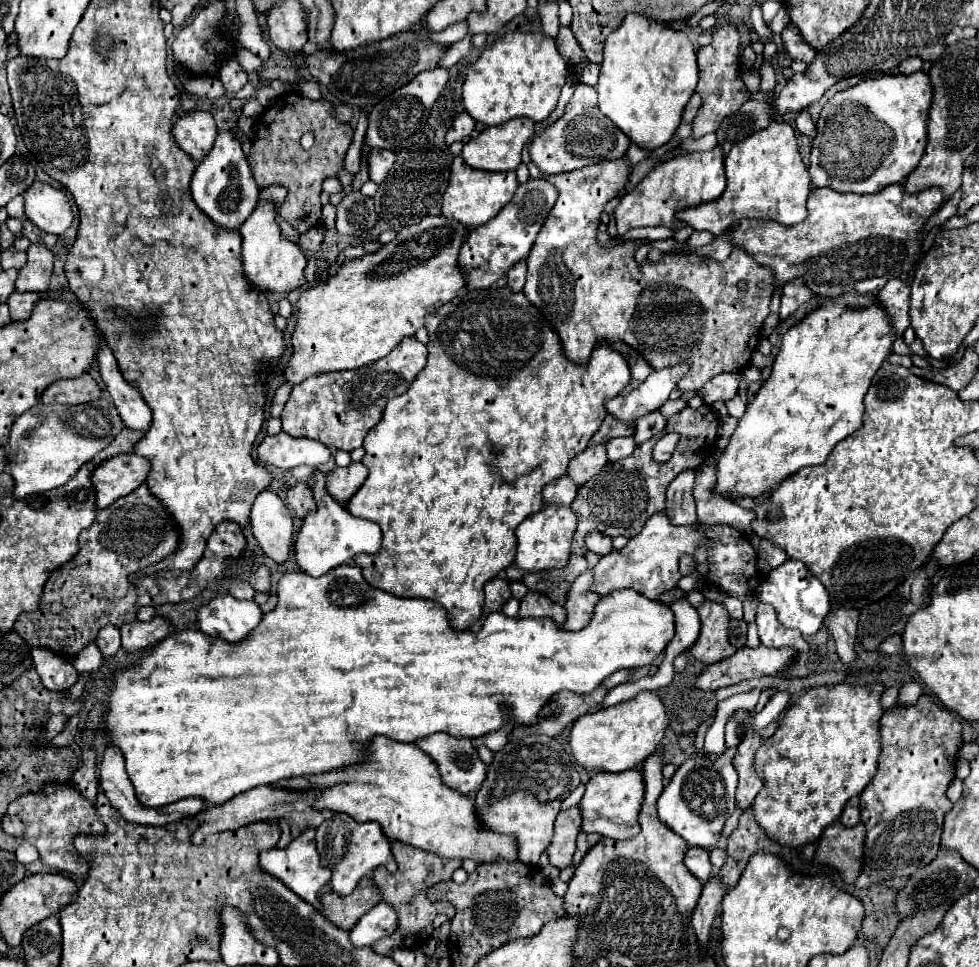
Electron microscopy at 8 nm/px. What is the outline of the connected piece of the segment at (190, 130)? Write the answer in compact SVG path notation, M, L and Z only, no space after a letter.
M193 111L173 125L175 141L177 145L193 159L201 161L213 147L217 127L211 117L211 113L205 111Z

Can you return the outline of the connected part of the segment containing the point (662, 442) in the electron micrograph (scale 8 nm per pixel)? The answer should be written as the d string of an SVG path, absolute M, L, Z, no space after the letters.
M667 433L667 435L663 435L663 437L659 439L659 443L655 445L653 455L657 455L659 461L667 461L667 459L671 457L675 445L677 445L677 437L679 437L677 433Z

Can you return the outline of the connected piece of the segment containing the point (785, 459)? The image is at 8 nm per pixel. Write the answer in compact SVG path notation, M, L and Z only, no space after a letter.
M849 293L829 299L783 335L783 345L773 363L771 377L749 401L735 433L729 439L729 445L717 461L717 483L713 489L717 495L727 499L757 499L763 493L775 489L777 483L795 475L801 467L825 463L831 449L861 427L863 397L871 385L873 375L891 353L895 331L889 325L889 317L881 305L853 307L849 303L851 299L863 297Z

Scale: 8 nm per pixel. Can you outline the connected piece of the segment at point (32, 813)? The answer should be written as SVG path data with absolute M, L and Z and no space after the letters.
M49 783L41 793L23 795L17 801L13 801L1 821L3 831L15 839L29 841L39 849L41 863L73 873L77 877L85 877L87 863L77 857L77 851L73 847L73 839L77 835L105 835L105 825L99 821L95 807L71 787L71 783Z

